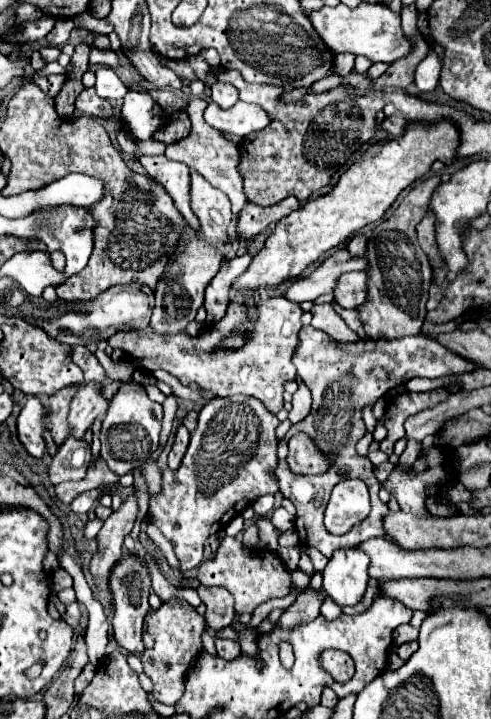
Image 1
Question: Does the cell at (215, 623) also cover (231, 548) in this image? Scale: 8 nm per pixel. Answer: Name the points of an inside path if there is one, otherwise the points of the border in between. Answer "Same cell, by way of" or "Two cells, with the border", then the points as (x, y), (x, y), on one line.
Two cells, with the border (198, 583), (209, 587), (217, 586), (228, 589), (235, 598), (235, 611), (239, 615)

